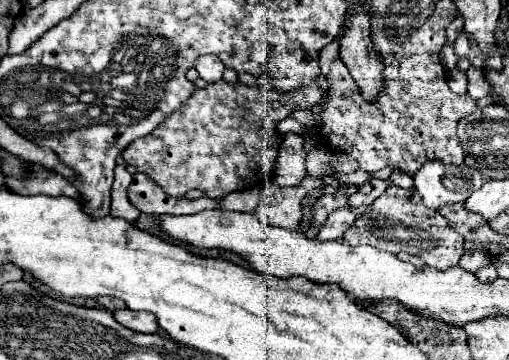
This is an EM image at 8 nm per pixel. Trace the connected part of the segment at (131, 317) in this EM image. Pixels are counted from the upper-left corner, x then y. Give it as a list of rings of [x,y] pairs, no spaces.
[[[124,308],[124,310],[116,310],[112,314],[122,326],[132,328],[134,332],[148,332],[148,334],[158,332],[158,322],[152,312],[132,312],[132,310]]]

